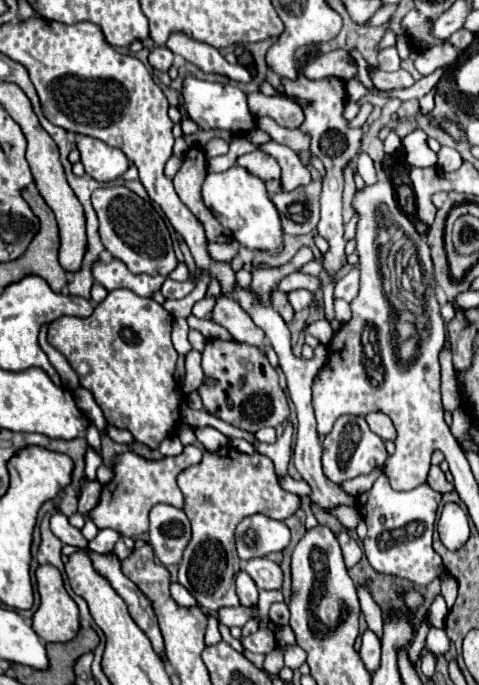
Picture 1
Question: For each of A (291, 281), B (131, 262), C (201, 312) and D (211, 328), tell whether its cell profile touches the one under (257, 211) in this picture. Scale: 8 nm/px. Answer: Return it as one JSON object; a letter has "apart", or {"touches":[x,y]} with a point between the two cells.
{"A":"apart","B":"apart","C":"apart","D":"apart"}

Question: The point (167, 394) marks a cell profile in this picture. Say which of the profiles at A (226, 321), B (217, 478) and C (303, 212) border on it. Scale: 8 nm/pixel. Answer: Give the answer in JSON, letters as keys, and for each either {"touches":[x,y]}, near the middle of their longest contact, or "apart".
{"A":"apart","B":"apart","C":"apart"}

